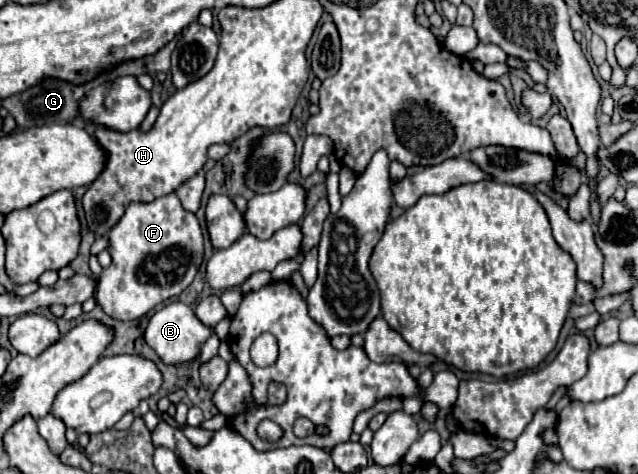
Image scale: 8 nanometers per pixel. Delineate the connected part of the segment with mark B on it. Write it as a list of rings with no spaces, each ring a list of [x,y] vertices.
[[[172,302],[172,304],[166,304],[162,310],[158,310],[150,318],[146,332],[144,332],[144,340],[162,358],[162,362],[180,364],[180,362],[194,360],[210,334],[212,334],[212,330],[196,318],[196,314],[190,306],[186,306],[184,302]]]

